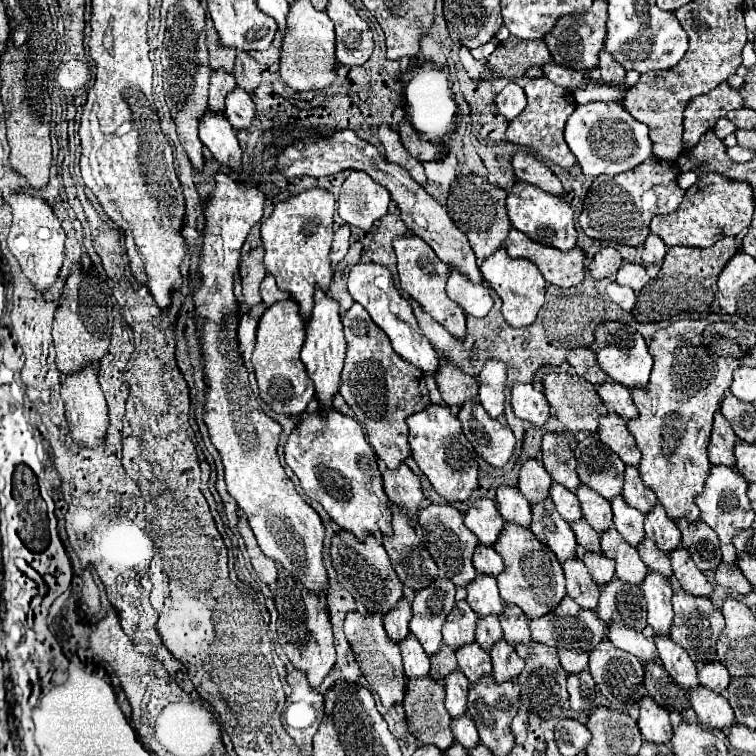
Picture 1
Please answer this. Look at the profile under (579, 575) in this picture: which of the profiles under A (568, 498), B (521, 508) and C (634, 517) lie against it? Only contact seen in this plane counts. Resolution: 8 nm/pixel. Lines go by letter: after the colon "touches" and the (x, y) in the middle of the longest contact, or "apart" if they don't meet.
A: apart
B: apart
C: apart

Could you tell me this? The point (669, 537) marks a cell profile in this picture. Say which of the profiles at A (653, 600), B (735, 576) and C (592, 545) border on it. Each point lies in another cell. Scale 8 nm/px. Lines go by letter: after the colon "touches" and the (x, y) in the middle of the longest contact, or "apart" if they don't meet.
A: apart
B: apart
C: apart

